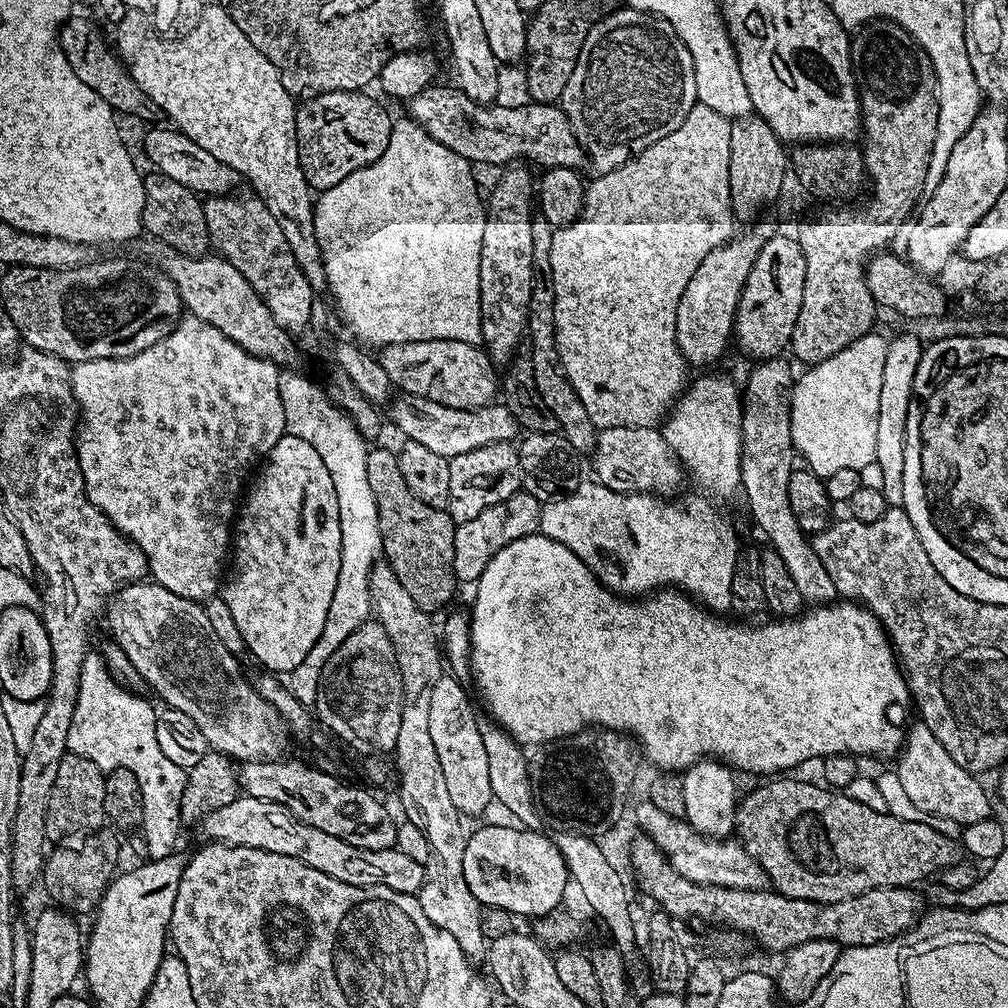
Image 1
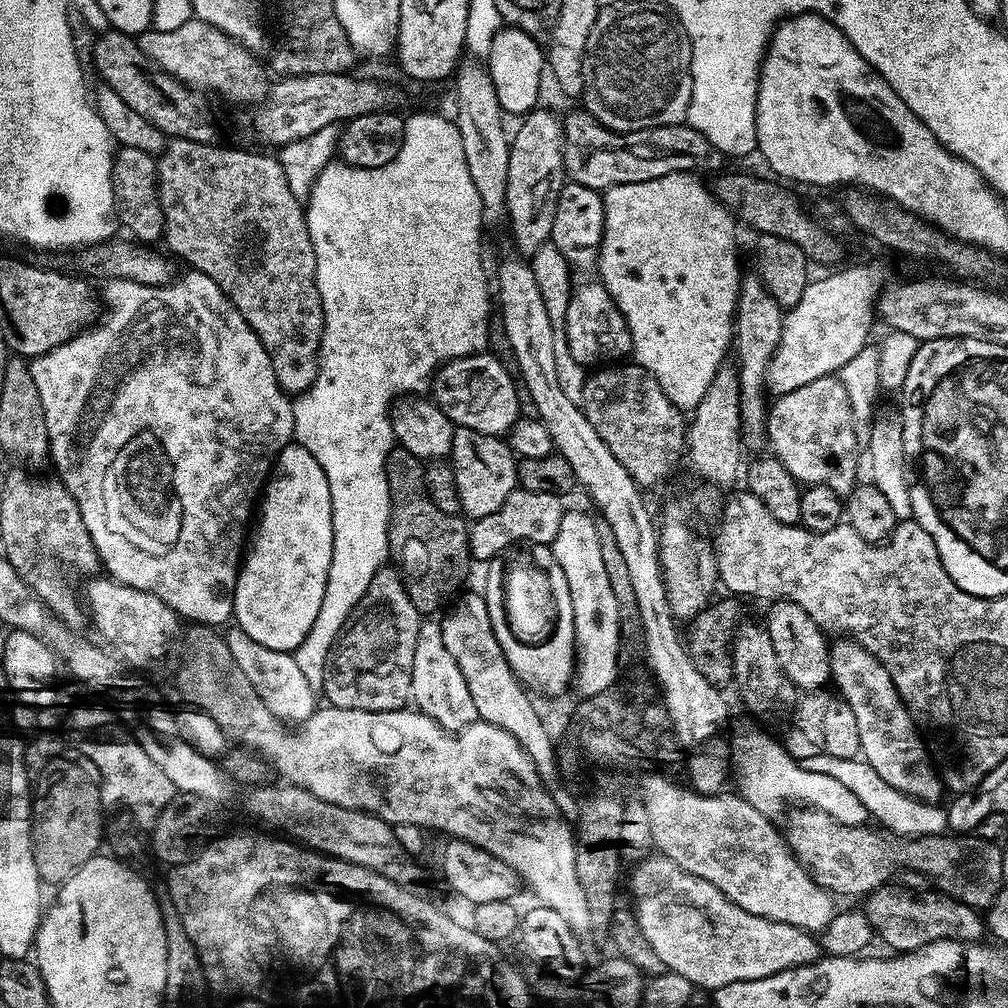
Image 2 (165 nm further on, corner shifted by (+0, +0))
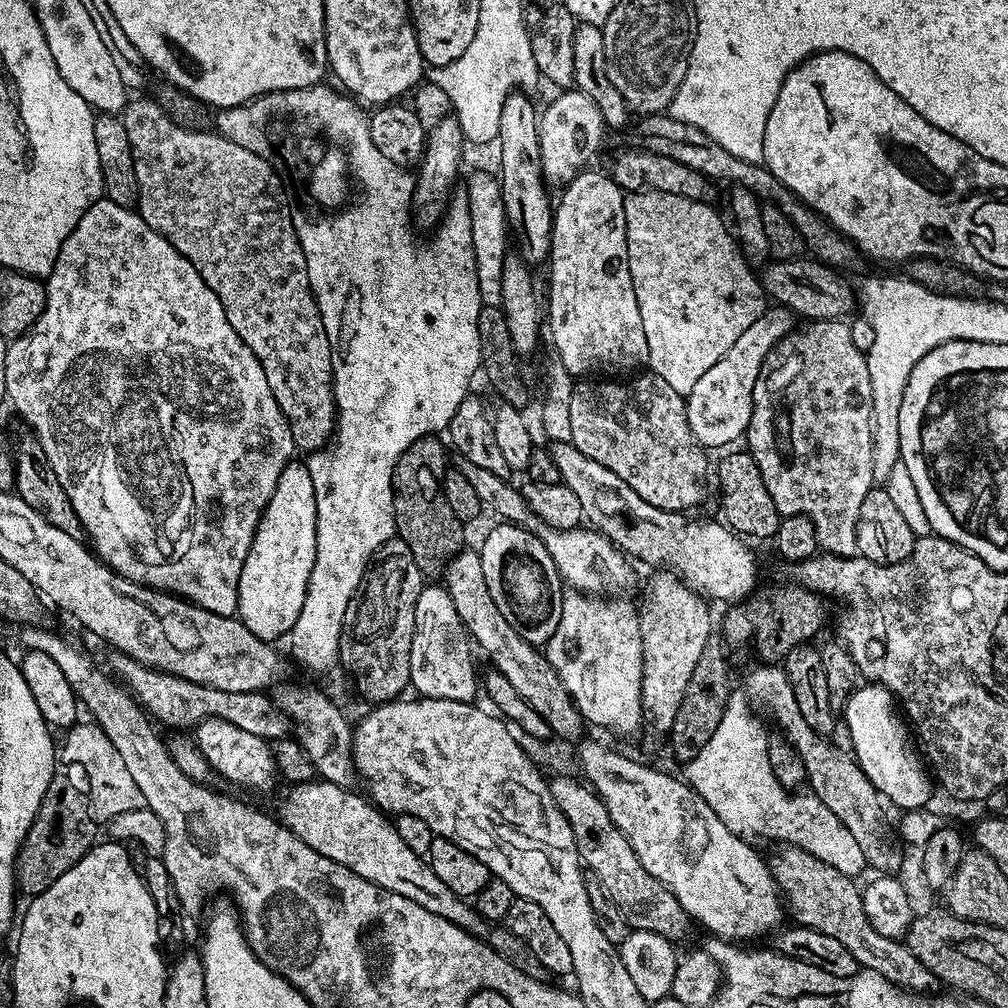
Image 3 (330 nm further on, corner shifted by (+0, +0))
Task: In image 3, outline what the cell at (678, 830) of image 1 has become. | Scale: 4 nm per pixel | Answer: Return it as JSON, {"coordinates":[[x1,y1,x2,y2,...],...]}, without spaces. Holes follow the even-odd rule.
{"coordinates":[[780,846,777,849,777,852,772,857,769,855,766,861,772,870,772,877,776,880,776,887,781,897,786,901,787,911,790,916,796,919,793,921,797,925,813,928,822,934,830,934,830,938,842,942,842,946,846,946,846,950,850,950,850,954,854,954,854,958,859,962,861,969,882,974,882,978,894,982,900,988,907,988,909,992,928,994,935,989,932,987,937,987,936,976,930,974,930,970,926,970,926,966,922,966,922,962,918,962,918,958,914,958,914,954,908,948,907,943,886,938,882,934,878,934,878,930,874,930,874,926,870,926,870,918,866,918,862,906,861,889,858,884,856,888,857,881,853,877,844,876,838,870,834,870,834,866,814,858,814,854,810,854,801,848]]}

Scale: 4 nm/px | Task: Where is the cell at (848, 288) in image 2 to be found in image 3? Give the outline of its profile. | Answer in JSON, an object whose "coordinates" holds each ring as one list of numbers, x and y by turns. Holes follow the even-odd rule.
{"coordinates":[[779,306,769,307,760,315,758,322,749,326,742,338,738,338,738,342,734,342,734,346,730,346,730,350,726,350,726,354,722,354,722,358,718,358,718,362,714,362,714,366,710,366,710,370,706,370,698,382,694,382,694,390,686,394,688,421,694,438,704,449,727,449,732,446,727,444,734,443,739,436,741,439,747,433,752,413,754,382,758,378,762,362,773,346,787,332,791,332,793,327,793,313]]}

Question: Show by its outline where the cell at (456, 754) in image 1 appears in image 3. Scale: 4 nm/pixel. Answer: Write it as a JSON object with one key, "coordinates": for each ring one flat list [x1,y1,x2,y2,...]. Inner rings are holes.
{"coordinates":[[429,583,418,594,414,610,414,638,410,650,410,684,417,688,424,698,453,700,454,702,473,703,477,698,478,676,476,664,472,661,474,645,464,629,454,602,450,602,447,588,439,583]]}

